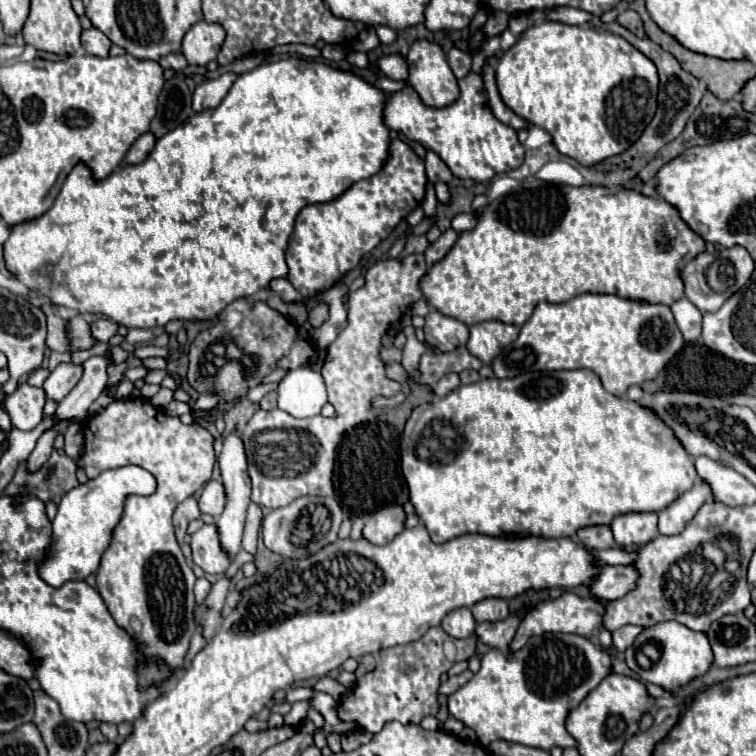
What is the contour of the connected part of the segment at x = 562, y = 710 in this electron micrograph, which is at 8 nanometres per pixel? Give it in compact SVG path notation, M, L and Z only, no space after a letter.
M543 633L531 637L525 647L511 655L489 649L473 679L449 697L449 713L471 727L483 745L505 739L545 751L551 747L575 747L577 741L567 733L565 719L611 673L611 655L589 637Z

